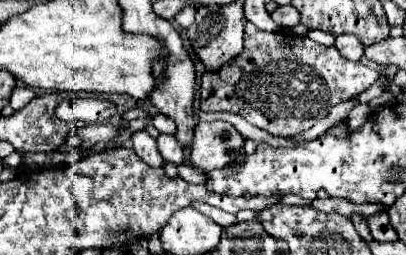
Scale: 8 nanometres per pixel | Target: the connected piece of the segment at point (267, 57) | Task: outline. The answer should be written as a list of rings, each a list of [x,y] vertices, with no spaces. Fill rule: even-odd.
[[[246,22],[244,32],[244,52],[230,62],[230,66],[222,66],[218,72],[206,72],[200,82],[200,110],[202,112],[234,112],[246,118],[250,124],[270,132],[272,136],[298,136],[304,130],[312,128],[316,120],[326,118],[332,106],[338,102],[356,98],[368,86],[378,80],[378,70],[372,70],[360,62],[352,62],[340,56],[340,52],[330,46],[320,46],[310,38],[300,38],[296,34],[282,32],[264,32],[256,28],[252,22]]]

